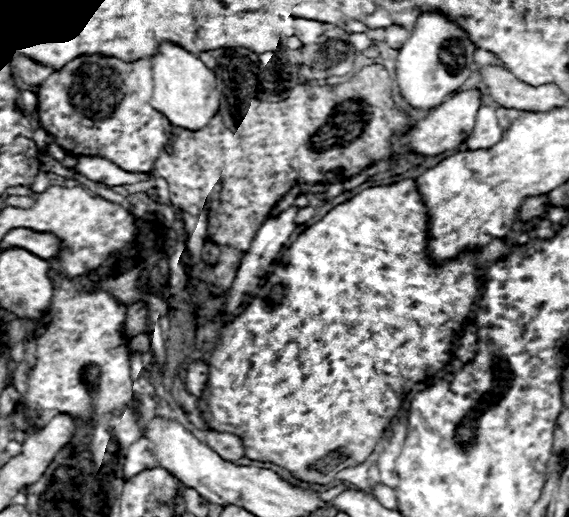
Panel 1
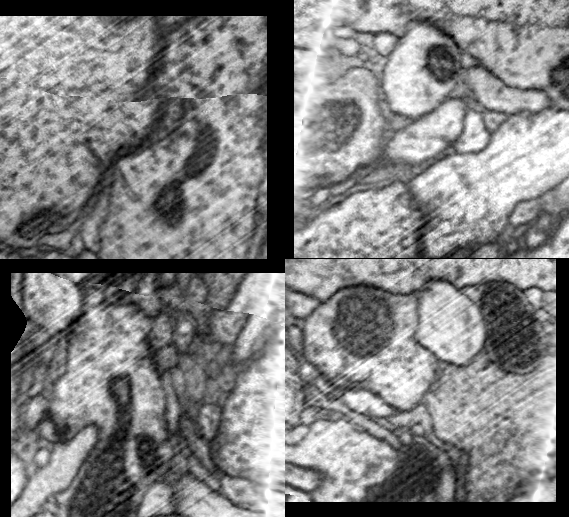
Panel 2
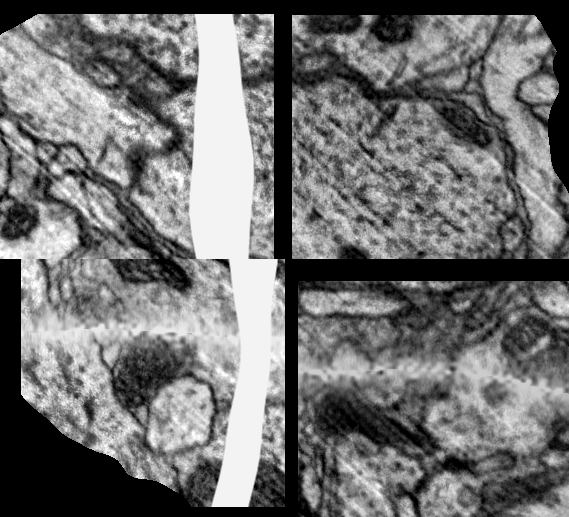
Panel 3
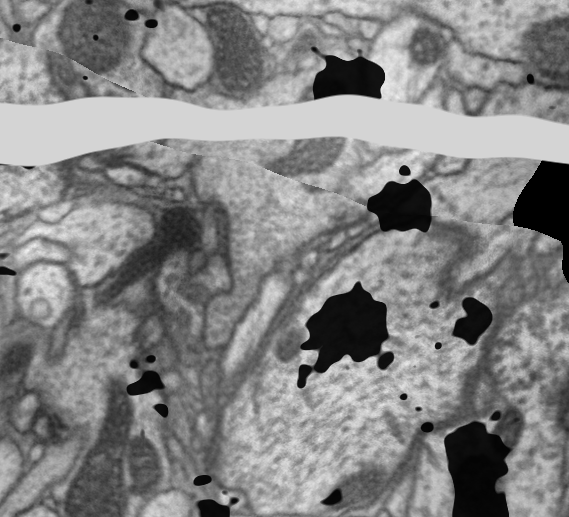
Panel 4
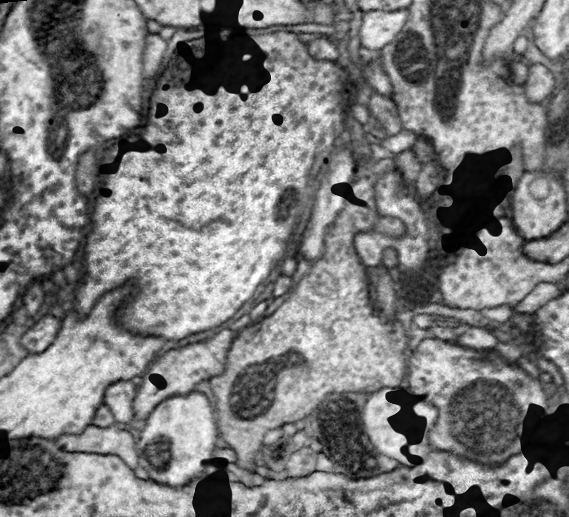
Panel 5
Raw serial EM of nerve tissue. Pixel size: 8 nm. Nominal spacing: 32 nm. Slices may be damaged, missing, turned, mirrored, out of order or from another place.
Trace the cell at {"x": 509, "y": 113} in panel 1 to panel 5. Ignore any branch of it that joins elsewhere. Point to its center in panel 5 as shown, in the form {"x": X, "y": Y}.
{"x": 103, "y": 418}

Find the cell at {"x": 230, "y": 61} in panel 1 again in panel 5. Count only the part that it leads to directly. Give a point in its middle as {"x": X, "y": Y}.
{"x": 336, "y": 423}

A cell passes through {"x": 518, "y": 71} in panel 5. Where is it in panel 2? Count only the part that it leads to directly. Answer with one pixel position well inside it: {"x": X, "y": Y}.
{"x": 48, "y": 431}

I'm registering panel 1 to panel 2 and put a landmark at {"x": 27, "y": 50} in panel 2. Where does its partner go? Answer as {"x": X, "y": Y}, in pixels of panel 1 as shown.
{"x": 349, "y": 288}

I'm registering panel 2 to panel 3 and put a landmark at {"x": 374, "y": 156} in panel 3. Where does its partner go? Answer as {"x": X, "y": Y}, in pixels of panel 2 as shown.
{"x": 63, "y": 127}

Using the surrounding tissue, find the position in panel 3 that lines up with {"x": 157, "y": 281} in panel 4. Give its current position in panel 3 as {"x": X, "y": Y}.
{"x": 391, "y": 405}

